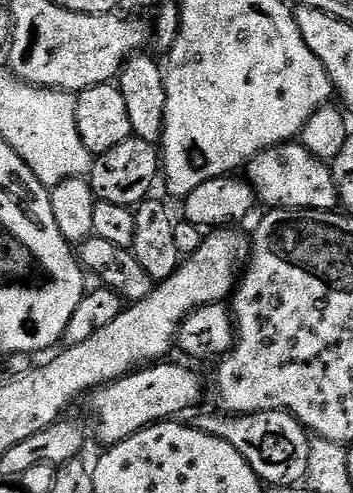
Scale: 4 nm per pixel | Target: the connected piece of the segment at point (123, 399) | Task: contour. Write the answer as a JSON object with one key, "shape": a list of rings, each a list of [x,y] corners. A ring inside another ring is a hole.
{"shape":[[[162,360],[138,368],[132,374],[125,374],[114,382],[92,391],[88,399],[89,410],[93,413],[93,422],[97,425],[97,438],[102,442],[102,447],[118,446],[120,442],[144,430],[146,426],[176,419],[184,410],[200,404],[201,393],[205,390],[200,376],[185,366],[176,366],[169,361]]]}

